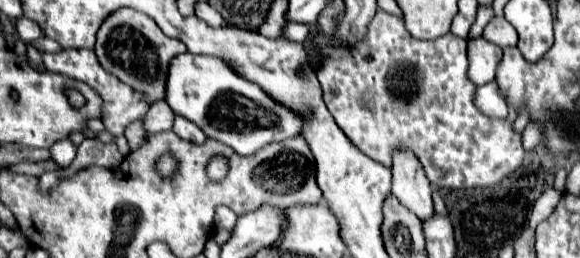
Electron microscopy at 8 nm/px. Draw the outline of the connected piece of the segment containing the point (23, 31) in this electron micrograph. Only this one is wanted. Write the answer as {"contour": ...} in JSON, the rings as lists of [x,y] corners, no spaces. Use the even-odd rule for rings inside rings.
{"contour":[[[25,17],[17,21],[17,33],[19,33],[19,37],[21,37],[23,41],[35,41],[35,39],[43,37],[41,27],[37,27],[37,23],[35,23],[35,21],[25,19]]]}

